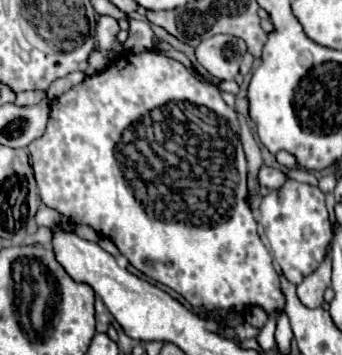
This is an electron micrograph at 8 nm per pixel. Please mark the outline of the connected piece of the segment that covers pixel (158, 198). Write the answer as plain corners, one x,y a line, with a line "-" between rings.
144,51
144,53
124,53
116,61
108,65
108,69
86,77
80,85
72,87
68,93
52,101
50,119
46,131
40,139
28,145
32,157
32,169
36,167
36,183
40,189
42,201
56,209
62,219
70,225
90,225
98,235
108,237
120,253
136,267
140,273
156,279
162,285
168,285
178,295
182,295
194,309
204,309
204,315
212,323
220,323
228,313
244,313
250,307
258,305
268,315
280,315
286,309
286,297
280,289
280,275
274,269
272,255
262,243
256,219
252,217
248,205
248,187
246,187
246,157
244,149
238,141
238,117
232,107
222,101
222,95
216,87
200,83
182,63
160,55
158,51

